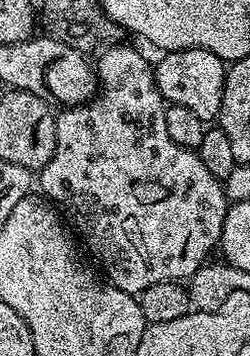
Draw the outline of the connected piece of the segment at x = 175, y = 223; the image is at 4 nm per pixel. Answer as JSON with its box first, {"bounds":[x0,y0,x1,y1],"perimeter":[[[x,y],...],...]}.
{"bounds":[39,44,230,294],"perimeter":[[[125,44],[119,45],[118,48],[108,48],[106,47],[104,49],[106,52],[95,60],[99,94],[87,104],[79,104],[76,108],[65,108],[56,113],[55,154],[51,154],[51,162],[47,162],[47,166],[40,169],[39,188],[41,184],[40,191],[64,213],[83,244],[85,239],[86,246],[93,251],[94,258],[101,263],[100,271],[107,277],[108,283],[114,284],[124,292],[140,294],[143,290],[147,290],[147,286],[155,286],[155,282],[188,281],[189,277],[194,276],[201,269],[202,264],[212,257],[209,255],[215,252],[221,243],[221,231],[230,201],[225,200],[225,188],[221,185],[224,183],[215,174],[211,174],[207,166],[203,166],[200,155],[192,148],[179,146],[179,142],[175,142],[175,138],[167,134],[167,114],[165,113],[167,101],[161,97],[161,92],[157,89],[157,73],[151,60],[149,64],[148,58],[143,53],[136,52]]]}

